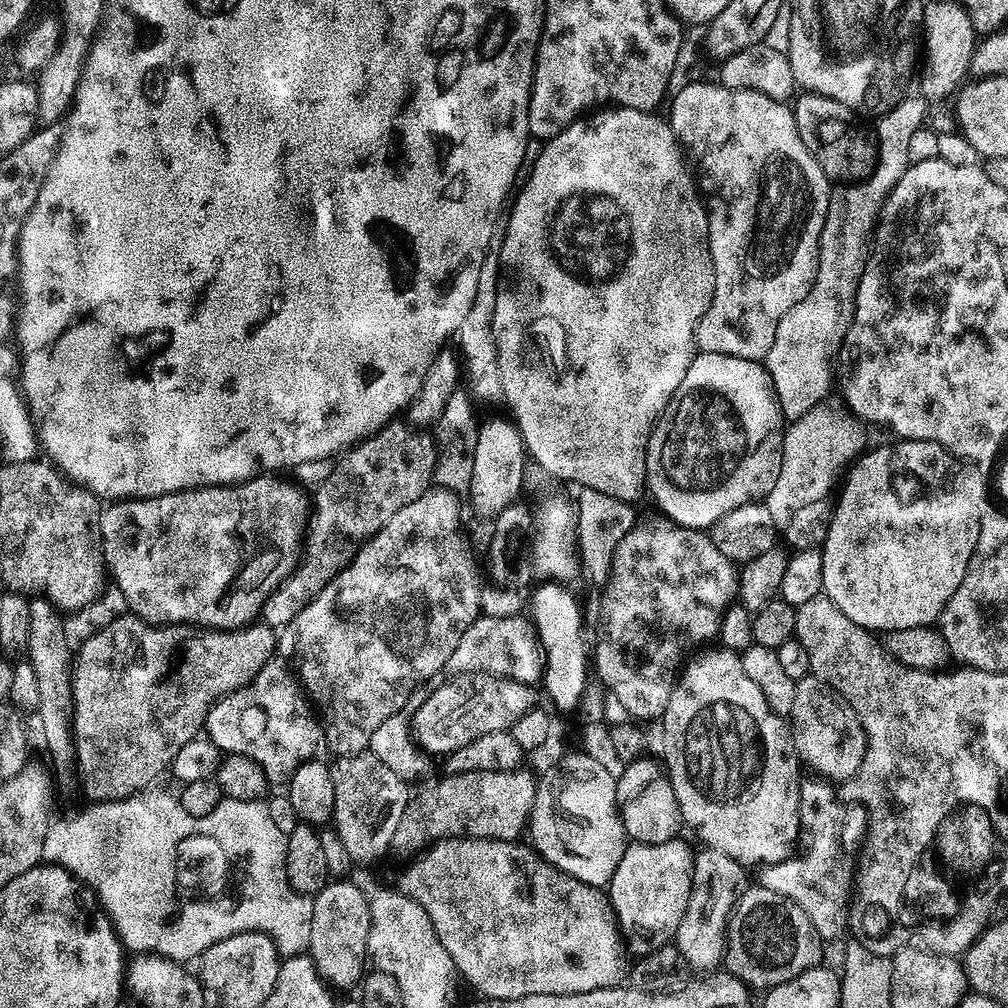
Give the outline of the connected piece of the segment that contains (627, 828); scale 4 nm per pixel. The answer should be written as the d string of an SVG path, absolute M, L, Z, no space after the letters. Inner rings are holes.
M641 758L635 764L623 765L616 781L616 806L620 810L620 821L624 823L624 835L629 841L638 844L661 844L677 839L681 835L682 821L678 810L678 798L674 798L674 786L667 772L659 763L649 758Z

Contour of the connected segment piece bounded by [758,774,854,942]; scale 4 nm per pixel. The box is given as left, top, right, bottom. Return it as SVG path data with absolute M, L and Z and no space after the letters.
M820 774L805 775L800 781L800 839L798 851L777 864L759 869L759 887L774 890L806 910L820 939L836 940L850 928L850 901L854 896L852 860L844 853L840 831L844 828L844 808L836 797L833 781Z

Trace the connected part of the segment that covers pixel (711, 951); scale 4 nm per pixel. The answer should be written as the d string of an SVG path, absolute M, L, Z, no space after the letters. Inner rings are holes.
M701 847L692 857L692 889L686 914L674 937L674 947L688 959L691 967L712 970L724 959L728 920L736 909L741 892L749 887L745 865L722 854L722 850Z

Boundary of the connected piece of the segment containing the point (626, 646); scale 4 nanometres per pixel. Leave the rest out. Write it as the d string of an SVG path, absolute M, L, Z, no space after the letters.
M659 518L660 520L648 520L645 524L637 523L635 527L629 531L626 537L621 540L621 544L617 547L616 556L613 558L611 576L606 583L604 592L604 637L597 642L596 648L594 644L594 672L600 675L599 683L603 685L609 692L613 692L619 701L625 706L629 717L640 720L659 721L663 712L666 710L666 702L670 702L670 694L674 690L677 679L689 659L693 650L699 649L703 640L708 640L717 635L720 631L720 618L724 615L724 609L733 603L738 596L738 568L733 561L726 558L726 554L722 554L722 550L718 550L718 546L714 546L711 535L707 531L697 530L694 528L684 528L680 524L674 523L667 518Z

